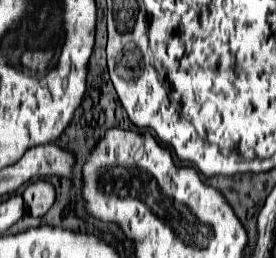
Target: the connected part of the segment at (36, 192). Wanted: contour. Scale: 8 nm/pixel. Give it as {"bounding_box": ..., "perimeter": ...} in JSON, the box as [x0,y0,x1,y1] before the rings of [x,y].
{"bounding_box":[23,179,55,217],"perimeter":[[[39,179],[25,189],[23,199],[25,199],[25,207],[29,215],[43,217],[55,203],[55,187],[47,179]]]}

